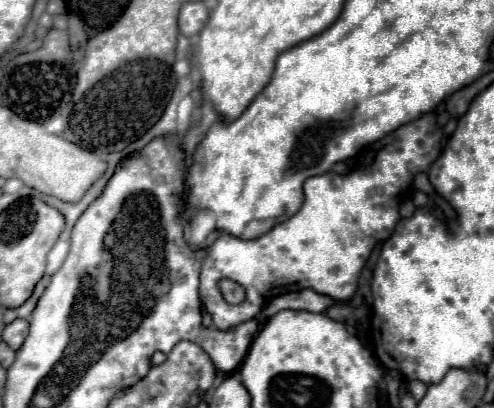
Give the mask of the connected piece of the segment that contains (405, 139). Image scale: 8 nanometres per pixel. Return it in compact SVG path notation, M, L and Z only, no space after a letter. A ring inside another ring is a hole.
M426 114L424 118L418 118L416 122L410 122L396 132L384 136L374 146L368 148L368 164L366 168L352 170L350 174L336 174L326 172L320 176L312 176L304 182L304 204L302 208L288 218L286 222L276 224L266 234L242 240L232 234L220 234L218 240L212 244L208 258L202 264L200 274L200 296L206 306L206 310L212 314L214 326L220 330L226 330L228 326L236 326L240 322L246 322L248 318L258 316L262 310L266 298L270 298L278 288L284 292L284 286L296 286L296 288L312 288L320 294L326 294L334 300L350 300L356 292L360 270L364 268L372 248L386 240L398 222L398 200L406 192L406 188L412 184L414 176L432 164L440 154L440 136L442 132L434 126L434 114ZM222 278L230 278L232 282L238 282L246 290L246 300L240 304L228 304L222 300L222 292L218 288L218 282Z

